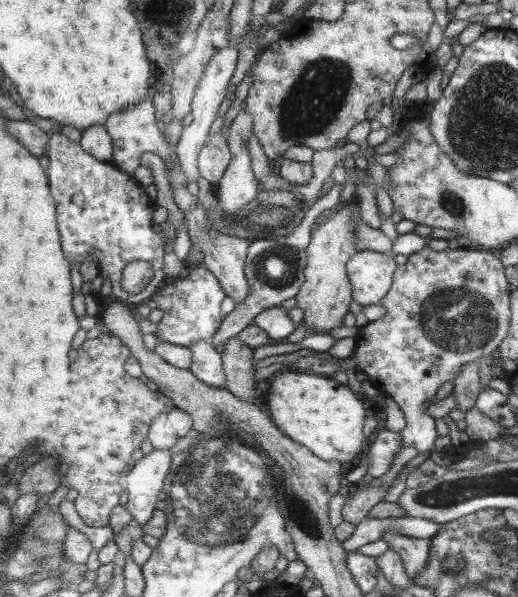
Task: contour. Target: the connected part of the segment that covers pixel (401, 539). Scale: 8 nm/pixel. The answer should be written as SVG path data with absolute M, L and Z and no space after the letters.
M393 531L382 533L382 541L388 543L389 549L402 555L401 559L405 560L404 567L410 579L415 579L414 573L420 572L428 562L430 538L414 539L414 537L398 535Z

